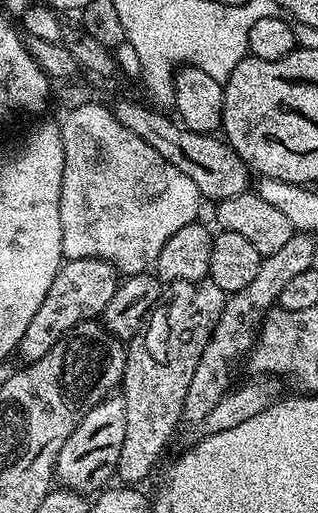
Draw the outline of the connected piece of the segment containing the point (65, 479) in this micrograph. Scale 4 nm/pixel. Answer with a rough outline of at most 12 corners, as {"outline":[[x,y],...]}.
{"outline":[[124,399],[83,415],[59,451],[56,480],[82,495],[114,480]]}

